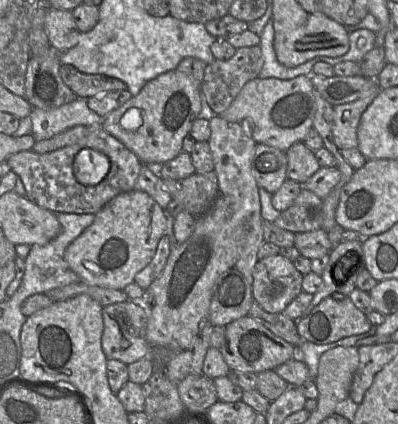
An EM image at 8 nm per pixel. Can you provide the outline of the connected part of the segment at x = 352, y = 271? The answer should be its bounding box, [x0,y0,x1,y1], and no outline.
[302,240,365,317]

